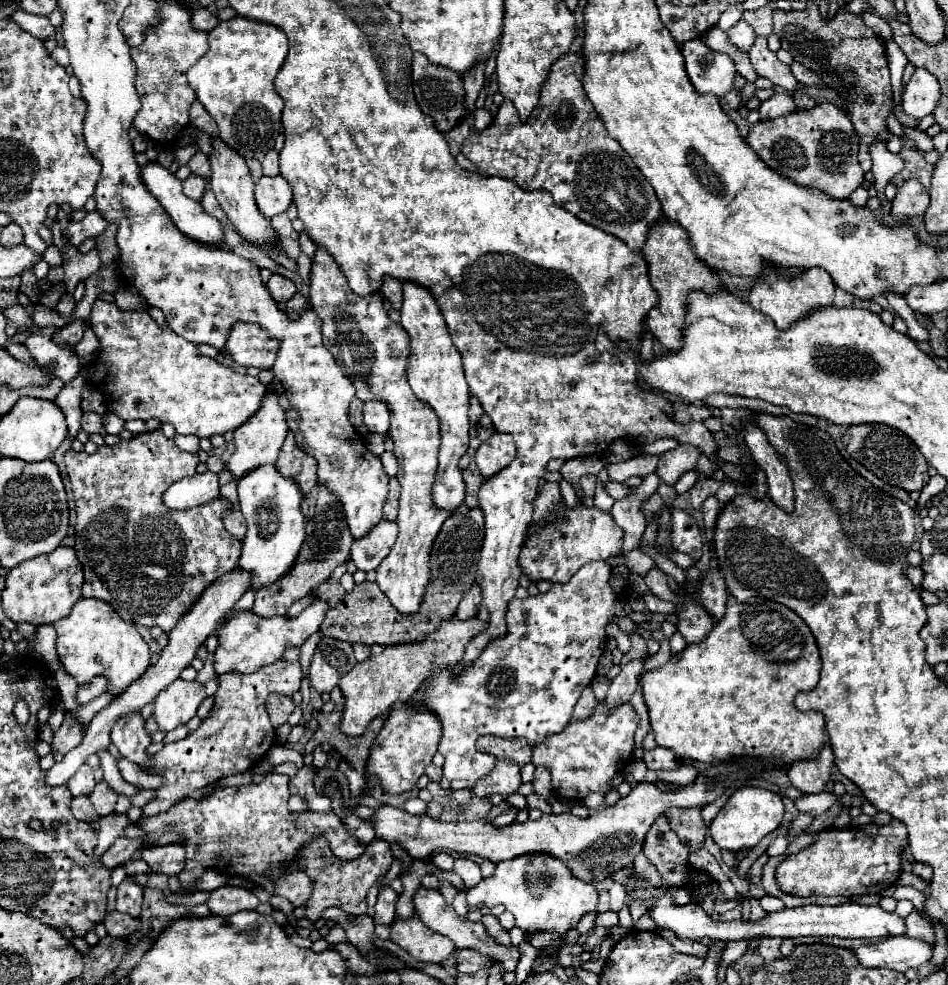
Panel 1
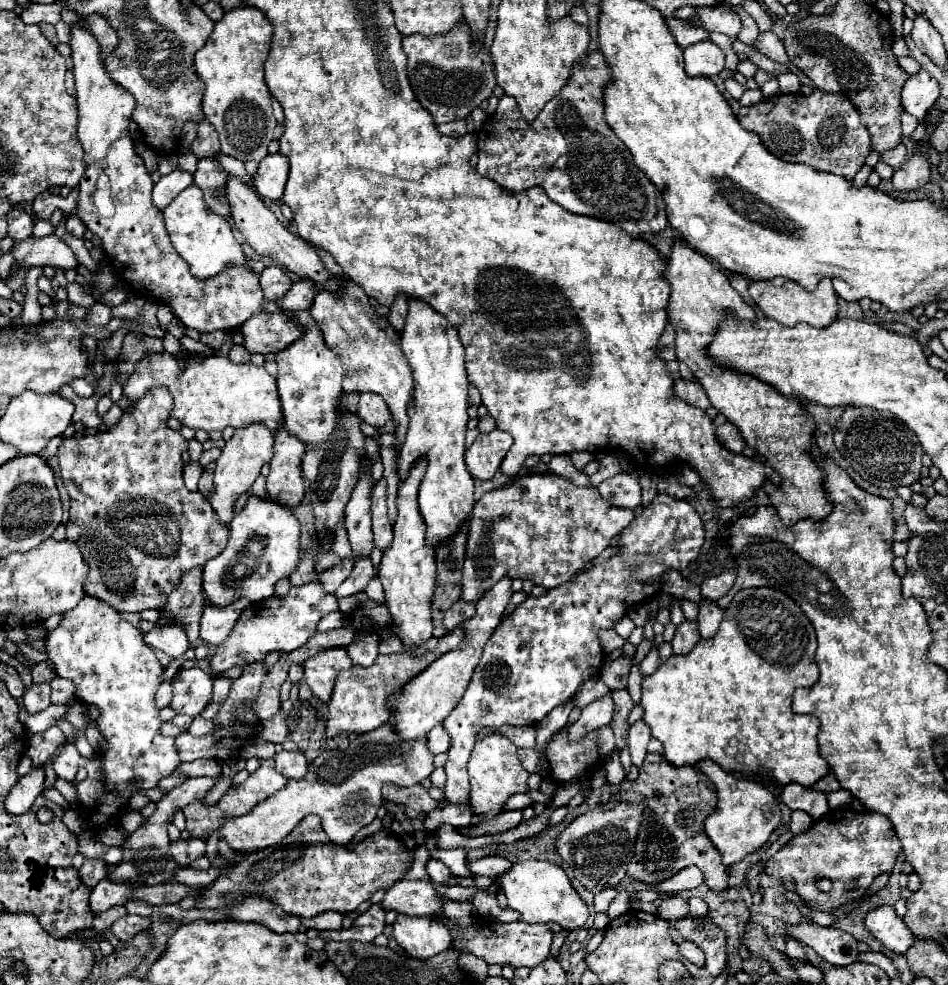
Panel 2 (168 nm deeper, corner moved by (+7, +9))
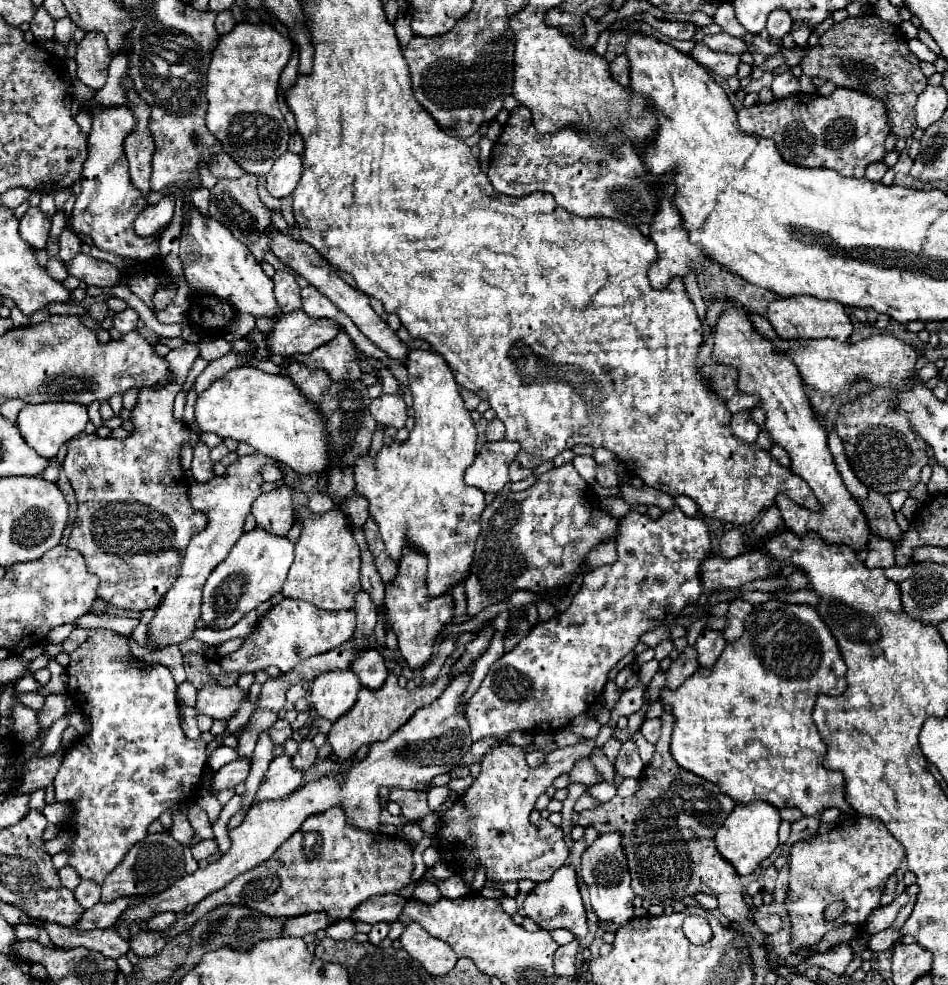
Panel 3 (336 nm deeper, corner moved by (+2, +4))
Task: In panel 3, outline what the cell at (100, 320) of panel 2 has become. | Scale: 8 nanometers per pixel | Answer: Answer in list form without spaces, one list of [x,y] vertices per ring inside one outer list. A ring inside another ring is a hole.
[[[125,309],[121,313],[115,313],[113,317],[113,329],[117,329],[119,333],[129,333],[137,327],[137,313],[133,309]]]

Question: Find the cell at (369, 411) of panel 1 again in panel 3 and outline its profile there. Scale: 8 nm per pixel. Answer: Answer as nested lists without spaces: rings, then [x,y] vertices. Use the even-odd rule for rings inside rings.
[[[381,395],[371,401],[369,405],[371,415],[383,427],[401,429],[407,421],[407,407],[399,395]]]

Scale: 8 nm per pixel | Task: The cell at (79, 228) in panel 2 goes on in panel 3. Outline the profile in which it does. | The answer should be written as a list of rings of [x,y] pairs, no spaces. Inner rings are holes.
[[[63,229],[63,233],[61,233],[61,251],[59,251],[59,257],[61,257],[65,263],[69,263],[79,251],[81,251],[81,241],[79,241],[79,237],[77,237],[73,231]]]

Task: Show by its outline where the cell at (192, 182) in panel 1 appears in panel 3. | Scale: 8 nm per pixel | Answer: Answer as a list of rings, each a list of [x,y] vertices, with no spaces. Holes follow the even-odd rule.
[[[173,195],[161,197],[161,201],[155,205],[147,205],[143,209],[143,213],[135,219],[135,225],[133,225],[135,231],[141,237],[149,237],[149,235],[157,233],[159,229],[163,229],[171,221],[173,209],[175,209],[175,197]]]

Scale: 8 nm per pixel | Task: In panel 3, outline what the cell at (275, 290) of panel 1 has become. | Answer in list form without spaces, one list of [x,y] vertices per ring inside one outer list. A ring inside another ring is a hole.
[[[279,269],[273,275],[273,283],[275,283],[275,299],[281,313],[291,313],[291,311],[301,309],[301,297],[299,297],[301,287],[297,285],[295,275],[291,271]]]

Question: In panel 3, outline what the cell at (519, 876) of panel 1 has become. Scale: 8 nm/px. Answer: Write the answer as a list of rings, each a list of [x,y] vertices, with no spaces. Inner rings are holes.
[[[563,865],[561,869],[557,869],[551,875],[551,879],[537,883],[535,889],[531,893],[527,893],[527,897],[523,901],[523,911],[541,929],[547,929],[547,931],[553,931],[553,929],[569,929],[579,939],[583,939],[589,933],[587,915],[585,915],[585,907],[583,907],[579,889],[577,889],[577,877],[575,877],[575,869],[573,867]]]

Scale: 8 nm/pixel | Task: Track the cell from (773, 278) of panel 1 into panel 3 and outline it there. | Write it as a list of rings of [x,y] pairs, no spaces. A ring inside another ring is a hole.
[[[809,295],[773,299],[767,307],[767,319],[781,339],[831,337],[831,339],[837,339],[837,341],[847,341],[847,337],[853,331],[851,319],[849,319],[845,307],[839,301],[821,301],[821,299],[815,299],[815,297],[809,297]]]

